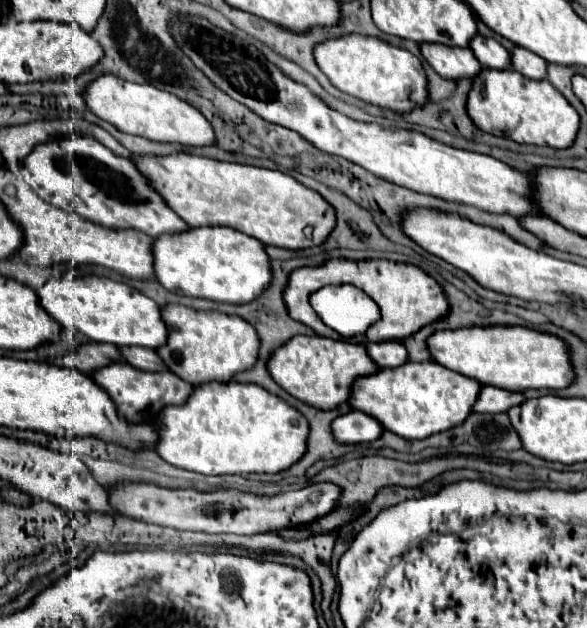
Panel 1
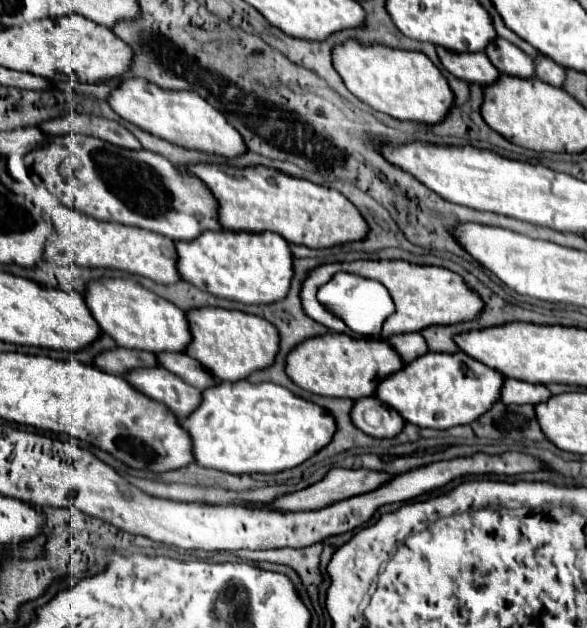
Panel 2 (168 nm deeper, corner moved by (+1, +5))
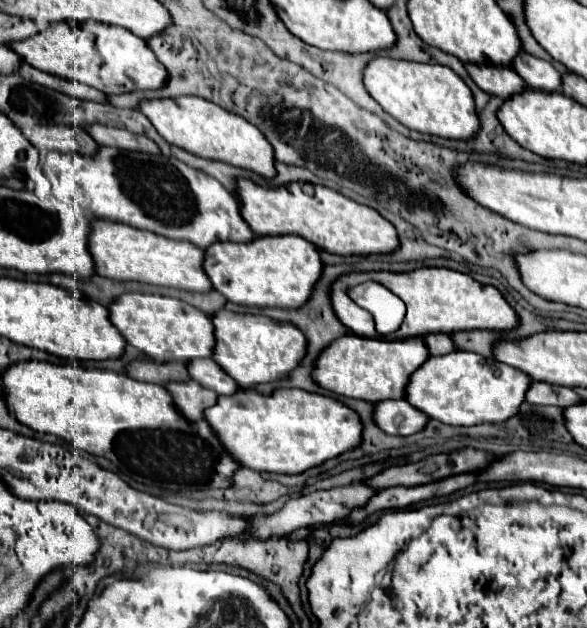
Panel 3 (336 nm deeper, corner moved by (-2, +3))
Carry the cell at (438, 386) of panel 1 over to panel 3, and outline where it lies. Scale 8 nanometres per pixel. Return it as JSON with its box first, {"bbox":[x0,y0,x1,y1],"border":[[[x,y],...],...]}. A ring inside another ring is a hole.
{"bbox":[405,351,531,427],"border":[[[453,351],[439,357],[429,357],[409,379],[405,387],[405,401],[423,411],[429,419],[445,425],[463,427],[457,423],[503,423],[517,411],[525,399],[531,379],[509,365],[485,359],[469,351]]]}

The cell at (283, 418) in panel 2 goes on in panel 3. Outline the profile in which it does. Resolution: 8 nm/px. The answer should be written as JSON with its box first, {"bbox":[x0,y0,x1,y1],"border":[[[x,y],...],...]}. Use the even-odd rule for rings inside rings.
{"bbox":[205,389,361,473],"border":[[[239,389],[233,395],[219,395],[217,403],[205,411],[205,419],[225,451],[241,467],[249,467],[259,473],[303,473],[349,451],[349,447],[357,447],[357,439],[361,439],[361,421],[355,411],[337,399],[307,393],[303,389],[277,389],[273,395],[261,395],[255,389]]]}

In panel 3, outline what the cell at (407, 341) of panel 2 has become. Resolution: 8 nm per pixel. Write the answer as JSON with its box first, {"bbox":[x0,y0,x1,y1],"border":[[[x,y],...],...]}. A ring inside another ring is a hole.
{"bbox":[425,333,453,355],"border":[[[437,333],[437,335],[425,335],[425,345],[429,349],[429,355],[445,355],[449,351],[453,351],[453,341],[449,339],[449,335]]]}

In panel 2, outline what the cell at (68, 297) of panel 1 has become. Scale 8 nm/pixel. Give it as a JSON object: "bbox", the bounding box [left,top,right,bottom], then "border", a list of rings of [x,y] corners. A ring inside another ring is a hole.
{"bbox":[86,279,192,353],"border":[[[96,279],[88,283],[86,303],[94,319],[106,335],[110,335],[118,345],[128,349],[142,349],[150,353],[182,353],[192,341],[190,325],[186,321],[186,311],[178,309],[174,303],[158,297],[156,293],[144,289],[132,279]]]}

